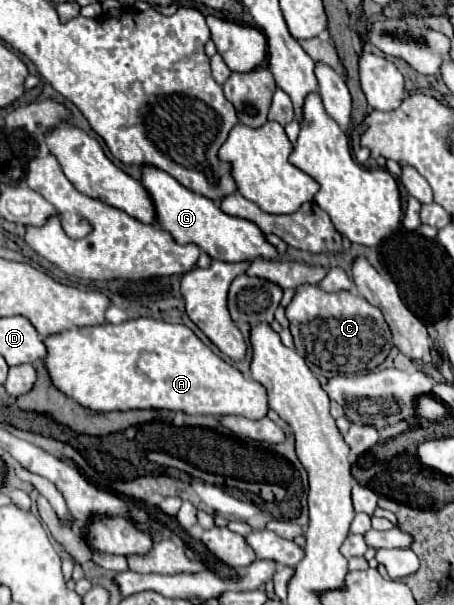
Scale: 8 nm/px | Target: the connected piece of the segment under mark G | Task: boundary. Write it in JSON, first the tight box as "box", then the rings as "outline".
{"box":[143,167,283,261],"outline":[[[143,167],[143,187],[149,191],[155,203],[159,227],[169,231],[177,243],[195,243],[201,251],[217,261],[253,261],[257,257],[267,257],[269,261],[283,259],[283,255],[279,255],[279,251],[263,237],[261,229],[253,221],[223,213],[217,203],[189,191],[169,173],[155,167]]]}

